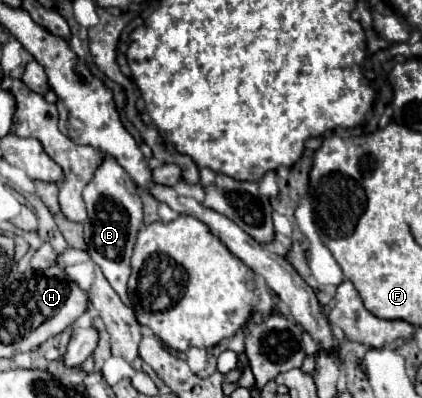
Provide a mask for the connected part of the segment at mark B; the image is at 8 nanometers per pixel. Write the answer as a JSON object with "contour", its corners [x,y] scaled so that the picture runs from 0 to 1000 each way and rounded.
{"contour":[[[249,397],[220,452],[201,467],[197,497],[206,513],[206,558],[201,568],[201,608],[216,638],[216,653],[239,673],[254,709],[282,739],[296,769],[310,769],[301,739],[301,704],[310,688],[310,638],[325,608],[325,583],[339,563],[339,513],[325,487],[325,467],[310,442],[268,402]]]}

